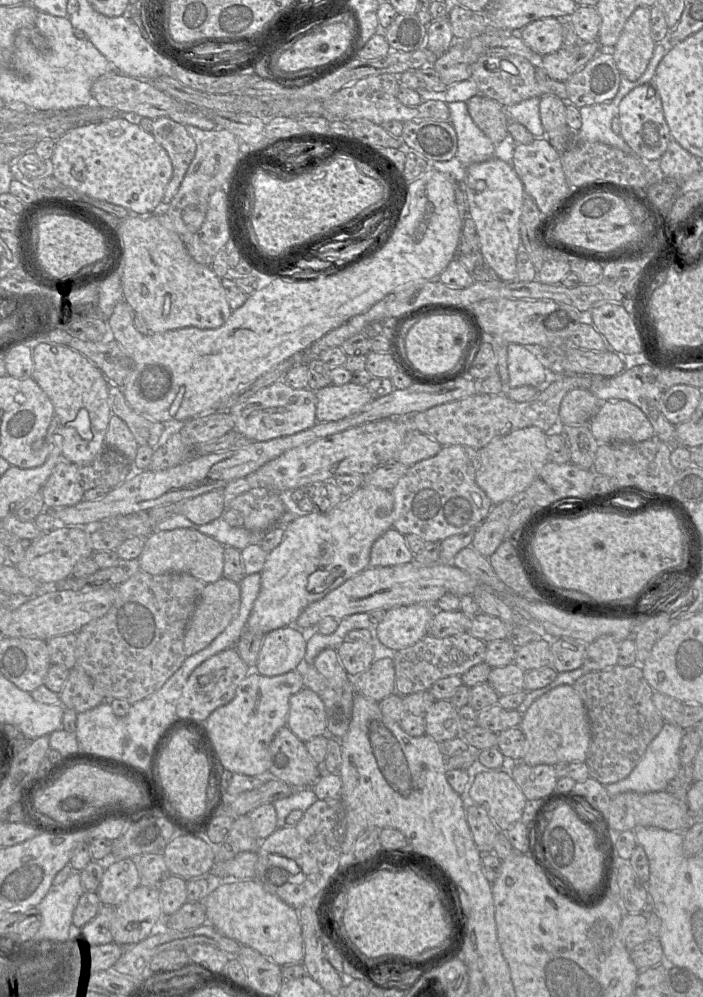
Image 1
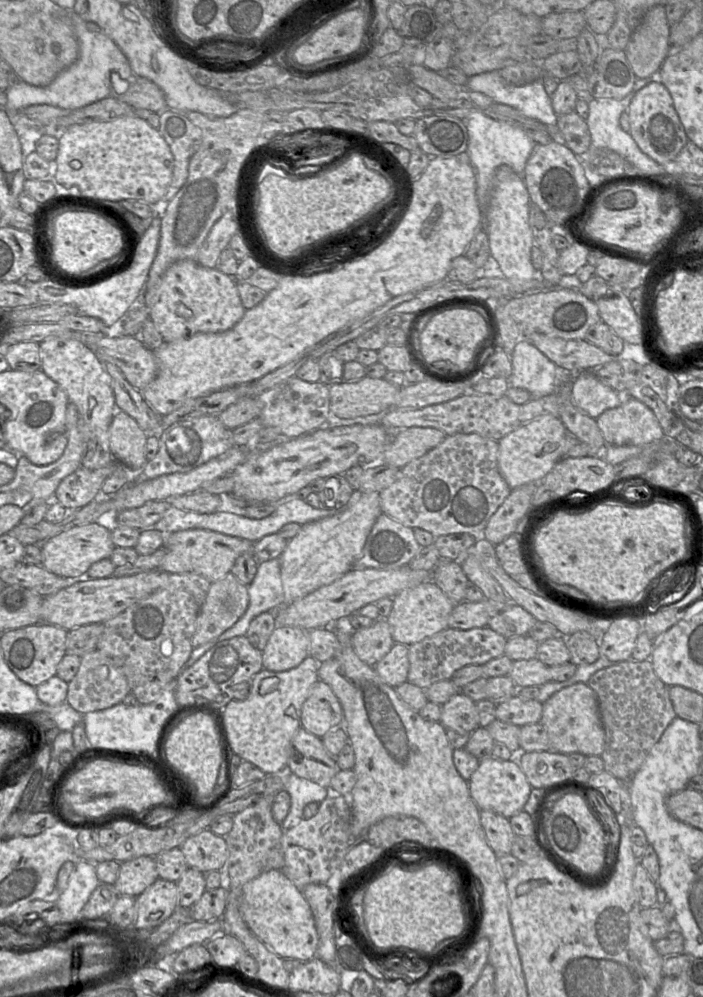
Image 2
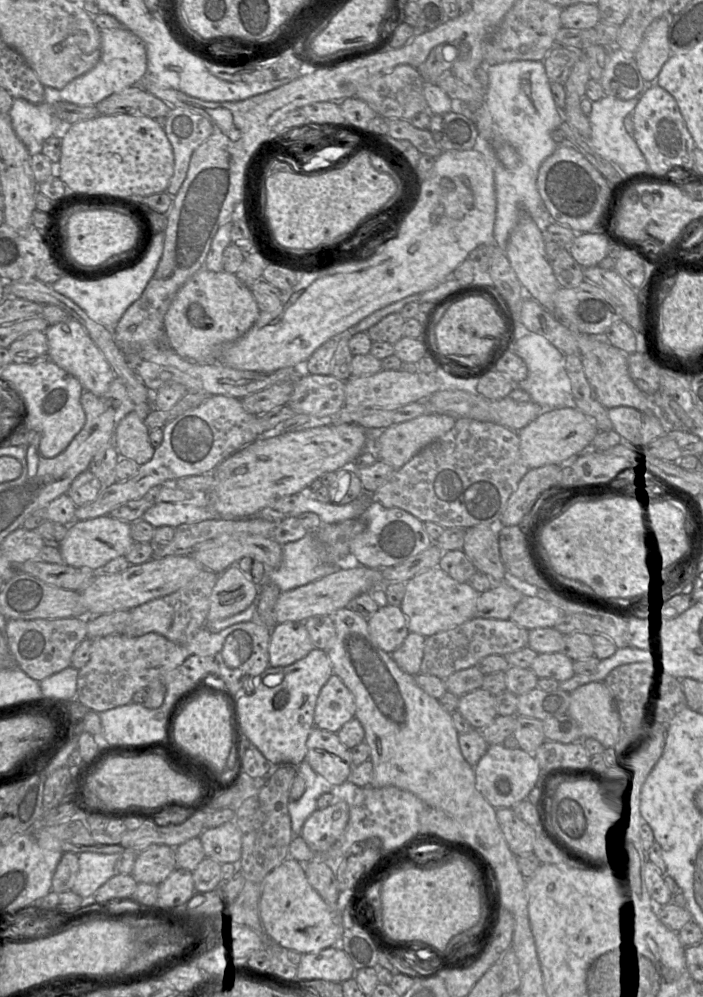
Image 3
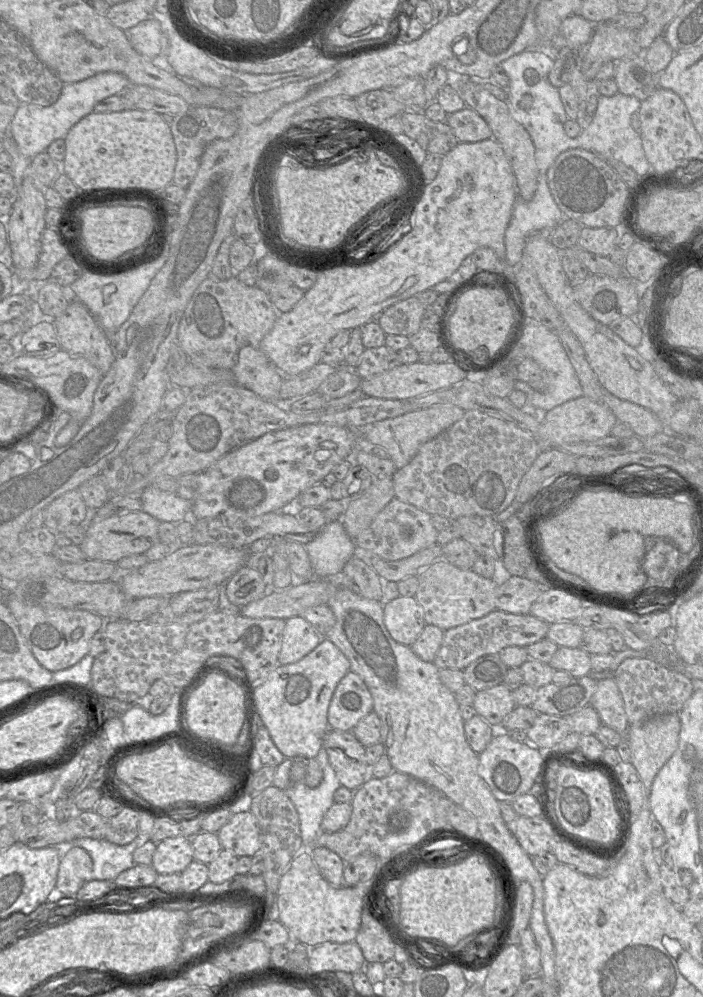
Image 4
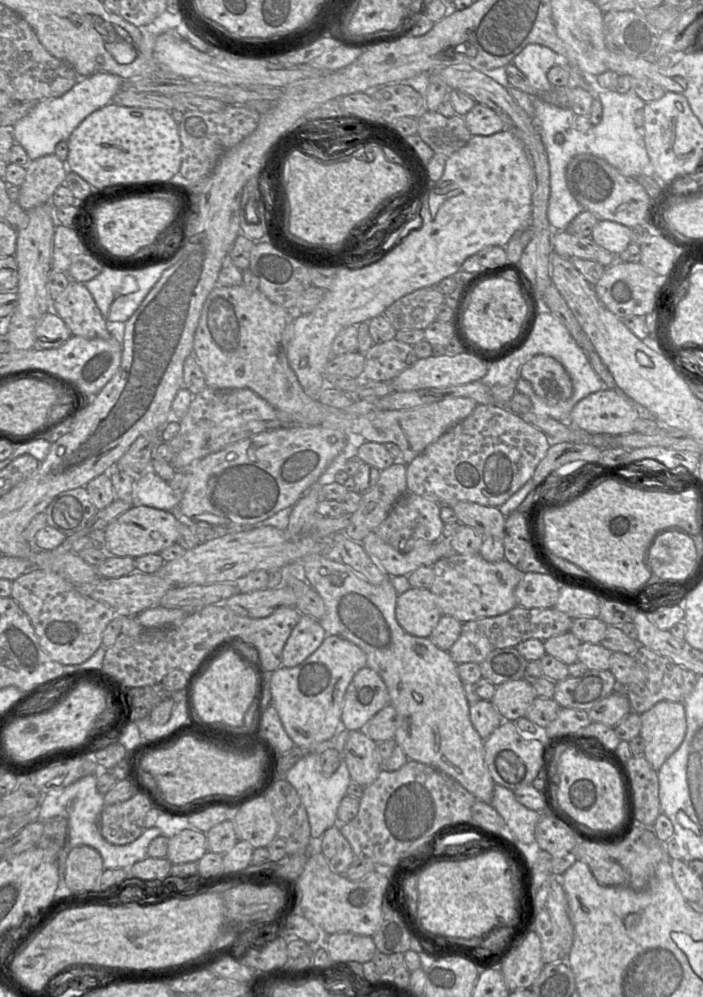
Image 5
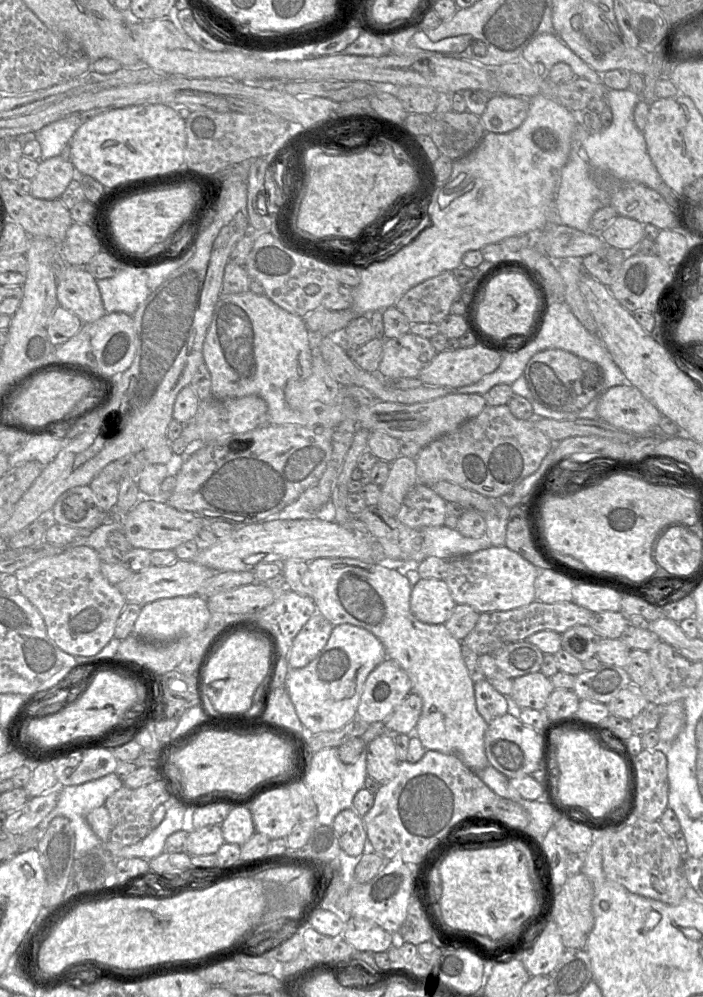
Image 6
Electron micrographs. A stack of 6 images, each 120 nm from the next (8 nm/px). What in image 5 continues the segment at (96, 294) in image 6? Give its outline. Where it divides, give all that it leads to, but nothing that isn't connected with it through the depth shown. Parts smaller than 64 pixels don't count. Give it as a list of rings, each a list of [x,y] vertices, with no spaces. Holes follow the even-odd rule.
[[[70,282],[53,301],[53,311],[64,321],[72,336],[108,339],[108,321],[101,314],[84,283]]]

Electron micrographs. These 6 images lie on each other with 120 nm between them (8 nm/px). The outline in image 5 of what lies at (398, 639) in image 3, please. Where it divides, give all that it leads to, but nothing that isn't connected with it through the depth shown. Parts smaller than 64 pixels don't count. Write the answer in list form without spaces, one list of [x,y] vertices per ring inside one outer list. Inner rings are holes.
[[[410,588],[398,595],[395,616],[407,633],[417,637],[429,637],[442,613],[435,595],[429,589]]]

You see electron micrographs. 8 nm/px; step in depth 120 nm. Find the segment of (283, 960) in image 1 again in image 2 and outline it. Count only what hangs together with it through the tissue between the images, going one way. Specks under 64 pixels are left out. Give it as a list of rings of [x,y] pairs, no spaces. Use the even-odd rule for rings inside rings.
[[[282,870],[263,871],[258,877],[245,884],[241,900],[241,914],[252,932],[282,959],[307,962],[316,957],[319,937],[311,908],[302,891],[289,880]]]

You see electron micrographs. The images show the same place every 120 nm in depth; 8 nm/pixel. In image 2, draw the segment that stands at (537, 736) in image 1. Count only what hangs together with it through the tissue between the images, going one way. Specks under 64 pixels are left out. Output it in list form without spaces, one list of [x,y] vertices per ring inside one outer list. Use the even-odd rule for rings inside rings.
[[[575,683],[554,693],[543,703],[539,721],[549,738],[549,750],[570,755],[600,756],[604,750],[605,731],[595,691],[587,683]]]

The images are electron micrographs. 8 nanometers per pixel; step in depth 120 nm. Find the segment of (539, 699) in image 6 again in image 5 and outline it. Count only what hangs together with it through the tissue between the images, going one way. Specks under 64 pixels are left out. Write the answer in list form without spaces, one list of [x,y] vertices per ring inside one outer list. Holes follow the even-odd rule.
[[[522,678],[497,685],[490,701],[504,721],[515,722],[525,716],[536,697],[533,685]]]

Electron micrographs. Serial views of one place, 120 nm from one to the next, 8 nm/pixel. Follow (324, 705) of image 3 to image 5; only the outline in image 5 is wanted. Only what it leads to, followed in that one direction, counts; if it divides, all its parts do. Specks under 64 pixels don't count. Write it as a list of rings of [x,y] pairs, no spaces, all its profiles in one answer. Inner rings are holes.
[[[364,667],[352,678],[346,689],[341,712],[341,728],[360,730],[377,712],[390,704],[390,697],[382,678]]]

